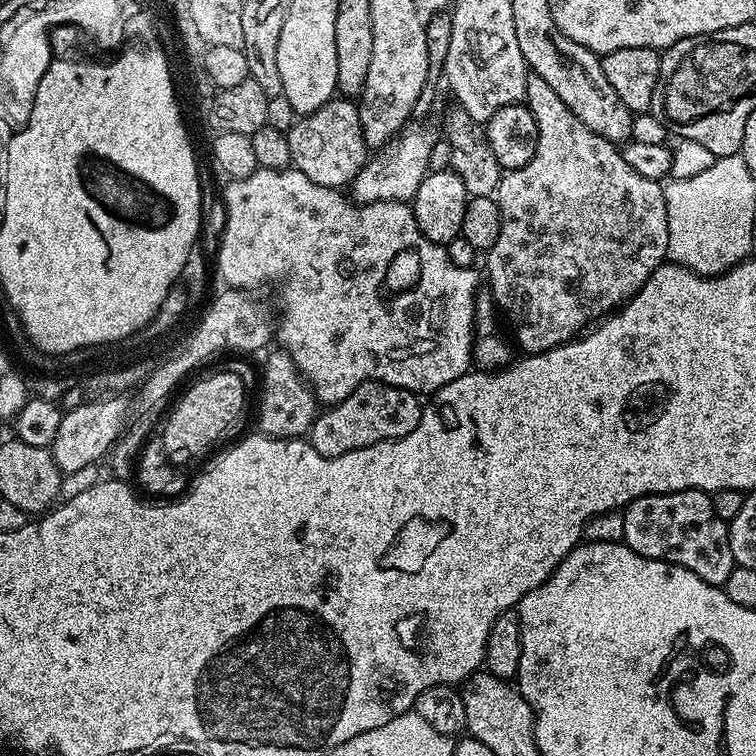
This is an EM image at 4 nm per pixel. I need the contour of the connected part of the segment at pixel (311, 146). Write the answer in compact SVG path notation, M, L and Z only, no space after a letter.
M333 98L308 116L302 116L286 133L292 164L318 186L343 189L363 170L370 156L360 121L359 107L351 99Z

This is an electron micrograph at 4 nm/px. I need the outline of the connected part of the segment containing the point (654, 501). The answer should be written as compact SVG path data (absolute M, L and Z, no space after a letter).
M667 492L650 494L623 509L623 543L646 558L670 562L698 574L702 582L723 586L736 564L730 550L728 521L718 518L714 502L707 492Z

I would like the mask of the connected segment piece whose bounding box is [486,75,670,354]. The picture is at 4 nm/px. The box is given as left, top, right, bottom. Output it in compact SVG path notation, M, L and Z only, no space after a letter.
M529 75L526 103L542 133L542 160L544 156L548 173L544 184L529 186L528 196L513 198L512 212L502 211L498 242L486 253L486 284L497 309L516 327L515 343L531 354L576 339L582 330L631 300L658 265L668 260L670 230L661 181L642 177L626 164L613 141L586 130L544 79Z

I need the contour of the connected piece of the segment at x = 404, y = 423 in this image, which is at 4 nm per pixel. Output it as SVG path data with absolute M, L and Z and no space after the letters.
M367 380L358 386L342 402L325 407L312 423L306 437L318 454L326 458L338 458L350 454L350 450L362 450L378 442L397 440L420 425L422 400L419 395L405 388L390 386L381 380Z

